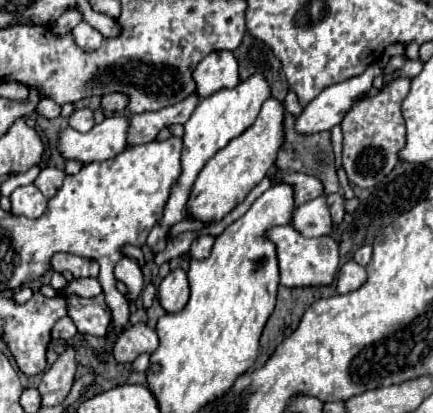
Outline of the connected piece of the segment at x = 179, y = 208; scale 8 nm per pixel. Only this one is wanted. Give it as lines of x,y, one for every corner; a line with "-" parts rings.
253,75
247,81
241,81
237,87
233,89
221,89
217,93
213,93
211,97
203,99
197,109
193,111
191,119
183,125
185,135
183,135
183,151
181,151
181,175
175,183
175,187
171,189
171,195
165,203
165,211
163,211
163,219
151,229
149,237
147,237
147,245
151,247
153,253
159,253
165,249
167,245
167,231
171,225
183,221
185,213
185,203
189,199
191,187
195,177
199,175
199,171
203,169
203,165
217,153
221,151
231,139
239,137
245,129
249,129
253,125
253,121
259,115
259,109
263,105
263,101
269,99
269,85
263,79
263,75

